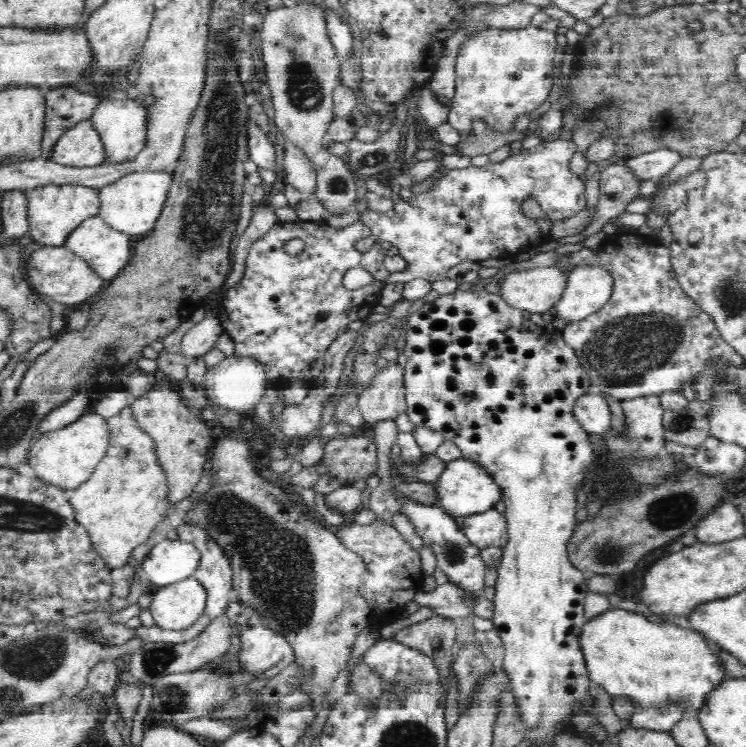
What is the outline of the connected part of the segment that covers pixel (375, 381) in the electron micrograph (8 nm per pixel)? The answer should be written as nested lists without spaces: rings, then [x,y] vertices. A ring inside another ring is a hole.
[[[402,360],[390,362],[376,372],[368,388],[358,399],[365,425],[373,425],[382,418],[395,419],[406,412],[405,365]]]

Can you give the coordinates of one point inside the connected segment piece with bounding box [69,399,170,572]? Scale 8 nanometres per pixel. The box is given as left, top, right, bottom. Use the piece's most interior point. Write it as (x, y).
(119, 506)

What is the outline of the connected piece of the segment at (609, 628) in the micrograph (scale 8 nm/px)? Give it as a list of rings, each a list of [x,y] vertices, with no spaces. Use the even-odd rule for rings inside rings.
[[[610,607],[586,618],[586,622],[582,624],[579,642],[590,680],[614,698],[628,698],[642,709],[668,706],[672,702],[680,704],[685,700],[687,706],[694,706],[698,710],[706,694],[725,678],[722,664],[718,661],[716,653],[707,646],[707,641],[702,635],[691,631],[690,628],[685,630],[676,621],[654,622],[643,614],[624,608]]]

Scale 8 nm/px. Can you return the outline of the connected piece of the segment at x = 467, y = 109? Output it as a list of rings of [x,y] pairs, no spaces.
[[[524,28],[517,32],[492,32],[474,36],[463,44],[455,64],[456,98],[447,122],[461,136],[470,132],[472,123],[484,121],[498,132],[513,133],[513,121],[523,113],[531,113],[549,96],[554,84],[555,32]]]

